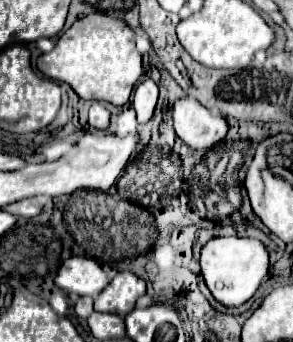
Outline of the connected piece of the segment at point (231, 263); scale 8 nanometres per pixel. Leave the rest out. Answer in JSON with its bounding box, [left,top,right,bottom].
[200,236,268,308]

